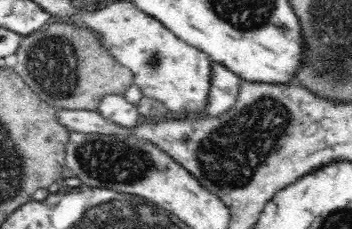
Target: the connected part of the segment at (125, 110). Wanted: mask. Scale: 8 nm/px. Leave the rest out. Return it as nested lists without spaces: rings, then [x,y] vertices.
[[[107,95],[101,99],[97,112],[105,122],[119,128],[132,129],[142,121],[138,108],[120,95]]]

